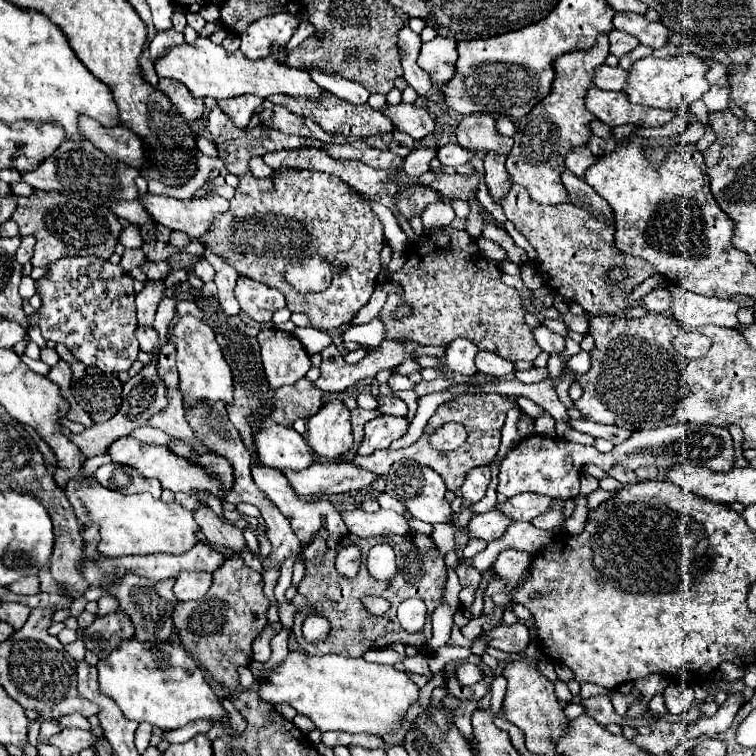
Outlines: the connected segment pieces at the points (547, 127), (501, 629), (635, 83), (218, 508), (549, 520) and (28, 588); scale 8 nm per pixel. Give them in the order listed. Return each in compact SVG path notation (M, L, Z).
M599 35L597 43L589 51L581 53L569 53L561 55L557 59L557 79L553 81L553 91L537 103L525 115L515 133L515 145L513 151L507 155L507 171L513 179L513 183L521 183L531 193L531 199L535 199L541 205L561 205L569 201L567 189L561 183L561 171L565 171L565 155L573 151L575 147L585 147L593 131L589 123L595 119L593 113L585 107L585 93L587 89L593 89L595 69L605 63L609 55L609 41L605 35Z
M517 621L513 625L499 625L489 633L489 647L497 647L505 653L523 653L527 647L529 631L527 627Z
M693 53L673 55L657 59L653 55L639 59L637 65L629 71L629 87L625 89L631 103L647 105L647 107L659 107L659 109L675 109L675 111L687 111L693 101L699 99L701 93L707 91L705 73L709 71L709 65L703 59L697 59Z
M203 491L195 494L200 499L203 499L203 501L205 501L205 503L216 513L218 517L223 516L223 507L222 507L221 499L217 497L211 497L211 495L207 495L207 493L203 493Z
M555 499L553 501L553 511L547 511L545 515L539 515L539 517L535 517L533 521L531 521L531 525L535 525L535 527L539 527L539 529L553 529L553 527L557 527L557 525L561 525L561 505L563 505L563 501L561 499Z
M21 577L15 583L7 585L7 589L17 595L33 595L33 593L39 593L39 579L37 577L29 577L29 579Z

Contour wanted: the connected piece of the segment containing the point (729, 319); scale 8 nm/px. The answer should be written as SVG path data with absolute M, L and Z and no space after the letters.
M681 287L673 289L673 297L675 297L673 319L685 330L703 324L737 327L739 323L737 321L739 305L735 301L719 299L719 297L703 297Z

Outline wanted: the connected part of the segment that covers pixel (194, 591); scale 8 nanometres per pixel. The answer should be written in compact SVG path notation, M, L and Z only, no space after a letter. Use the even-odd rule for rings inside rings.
M179 571L179 575L175 577L173 593L179 601L191 601L191 599L201 599L209 587L211 587L211 573Z

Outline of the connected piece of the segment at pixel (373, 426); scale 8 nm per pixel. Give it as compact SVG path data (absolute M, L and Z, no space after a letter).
M381 415L365 425L365 439L357 447L359 455L371 455L377 449L387 449L395 439L407 433L407 419Z

